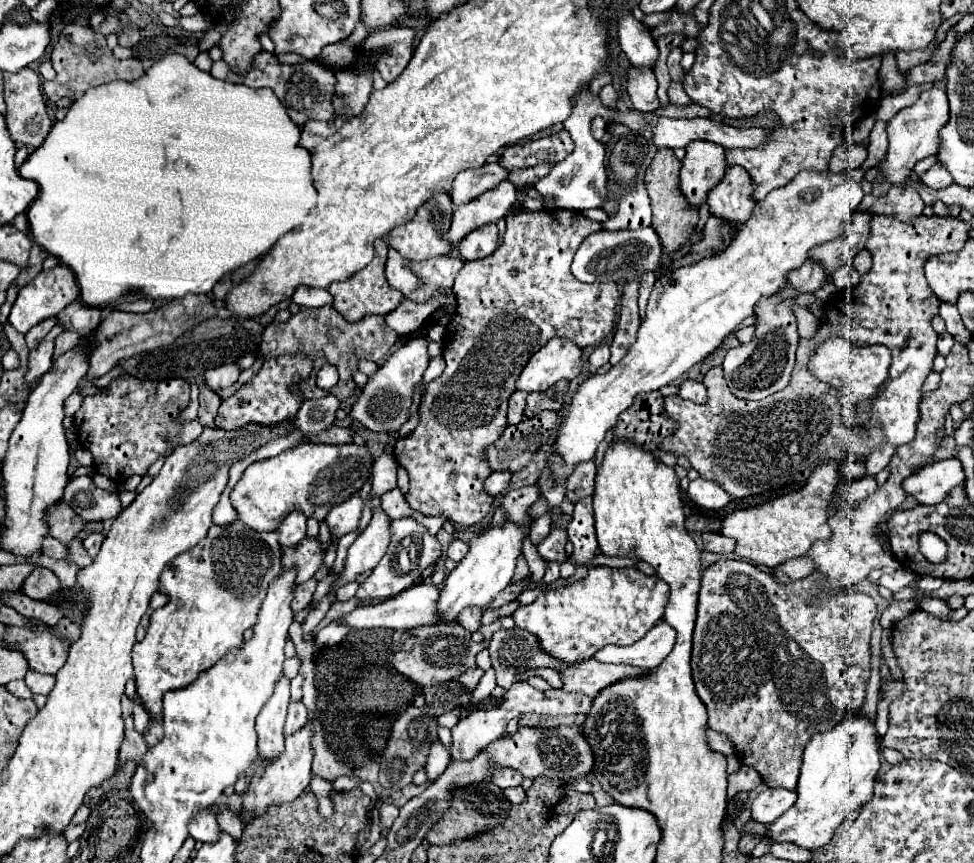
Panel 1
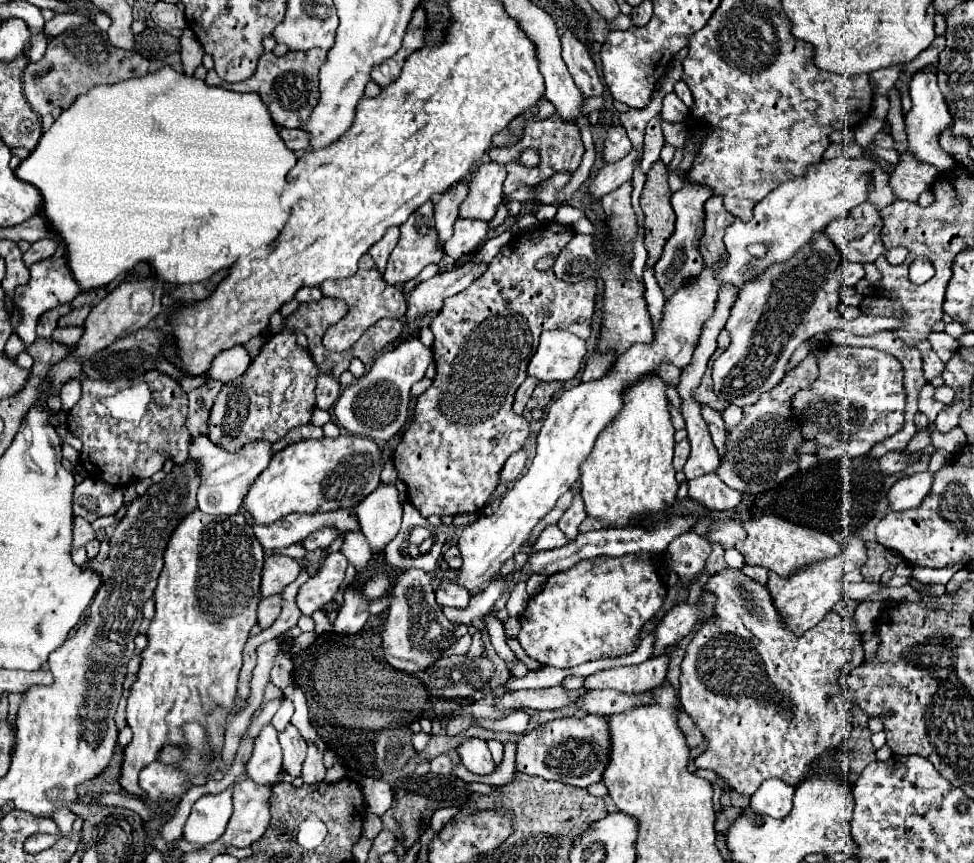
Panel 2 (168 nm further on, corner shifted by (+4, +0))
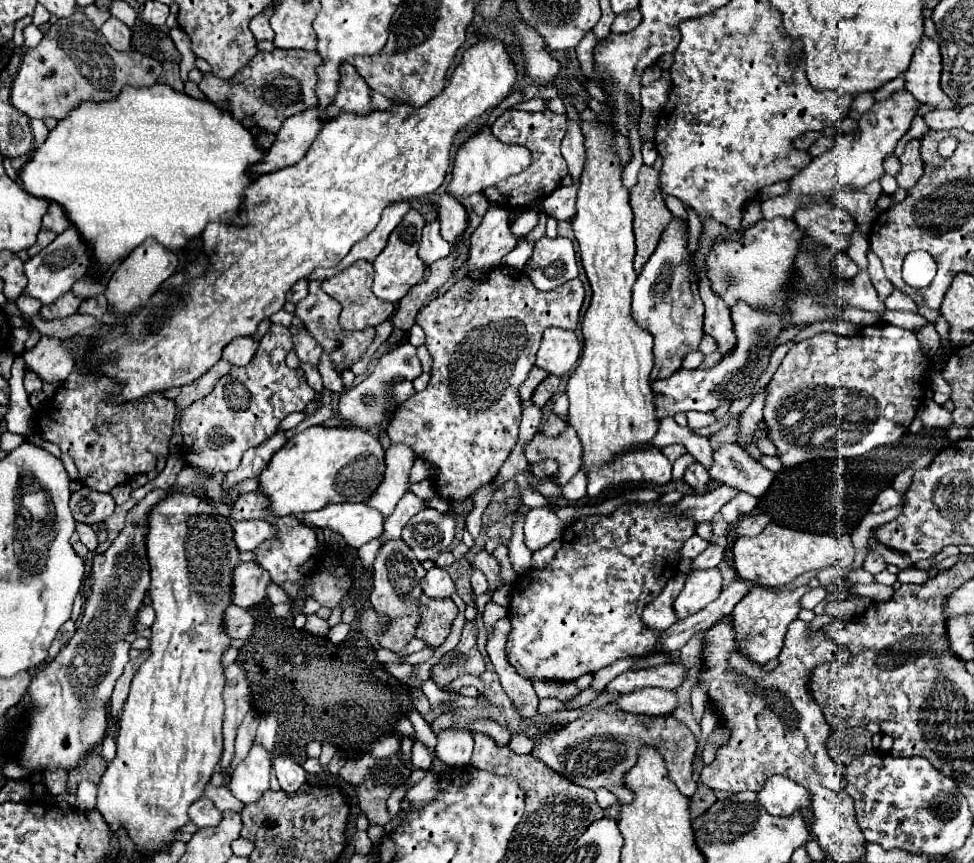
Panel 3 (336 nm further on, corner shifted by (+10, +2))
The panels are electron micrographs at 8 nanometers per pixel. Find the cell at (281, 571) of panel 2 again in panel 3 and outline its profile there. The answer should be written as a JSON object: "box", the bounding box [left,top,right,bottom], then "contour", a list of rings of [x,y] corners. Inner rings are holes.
{"box":[232,561,270,607],"contour":[[[254,561],[240,563],[232,573],[232,603],[238,607],[252,607],[264,601],[270,575]]]}

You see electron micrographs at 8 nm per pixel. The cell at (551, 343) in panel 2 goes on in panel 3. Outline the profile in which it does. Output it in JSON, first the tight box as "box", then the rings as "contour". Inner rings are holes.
{"box":[536,327,580,377],"contour":[[[552,327],[544,331],[542,345],[536,355],[536,367],[560,377],[570,369],[574,369],[578,357],[580,357],[580,341],[576,333]]]}

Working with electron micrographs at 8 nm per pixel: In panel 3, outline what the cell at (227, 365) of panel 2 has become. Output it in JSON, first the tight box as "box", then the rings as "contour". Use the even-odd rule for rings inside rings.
{"box":[222,337,258,367],"contour":[[[236,337],[234,341],[230,341],[230,343],[224,347],[222,359],[226,359],[226,361],[232,363],[232,365],[244,367],[244,365],[248,365],[250,359],[254,357],[256,347],[258,347],[258,341],[256,341],[254,337]]]}

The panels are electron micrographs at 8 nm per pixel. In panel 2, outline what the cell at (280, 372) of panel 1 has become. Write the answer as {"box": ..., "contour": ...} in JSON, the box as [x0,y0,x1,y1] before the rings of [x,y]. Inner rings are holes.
{"box":[208,331,318,451],"contour":[[[280,331],[272,335],[246,373],[220,389],[208,421],[208,437],[226,451],[238,451],[256,439],[280,441],[290,429],[306,425],[312,419],[316,375],[318,369],[310,353],[296,343],[294,333]]]}

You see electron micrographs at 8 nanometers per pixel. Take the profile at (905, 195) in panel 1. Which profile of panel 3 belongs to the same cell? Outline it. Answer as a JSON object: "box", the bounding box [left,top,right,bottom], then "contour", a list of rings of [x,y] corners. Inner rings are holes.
{"box":[896,139,924,189],"contour":[[[912,139],[906,143],[906,151],[900,157],[902,169],[896,175],[896,181],[902,189],[912,189],[920,175],[924,173],[924,161],[920,157],[920,139]]]}

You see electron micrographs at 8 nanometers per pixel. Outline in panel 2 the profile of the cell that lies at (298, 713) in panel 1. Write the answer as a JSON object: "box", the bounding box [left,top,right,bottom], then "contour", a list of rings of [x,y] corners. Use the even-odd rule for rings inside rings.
{"box":[278,723,306,777],"contour":[[[290,723],[282,733],[278,733],[280,737],[280,745],[282,745],[282,753],[284,753],[284,767],[286,773],[290,773],[292,777],[300,777],[300,769],[302,769],[302,761],[306,757],[306,741],[300,735],[300,731]]]}

